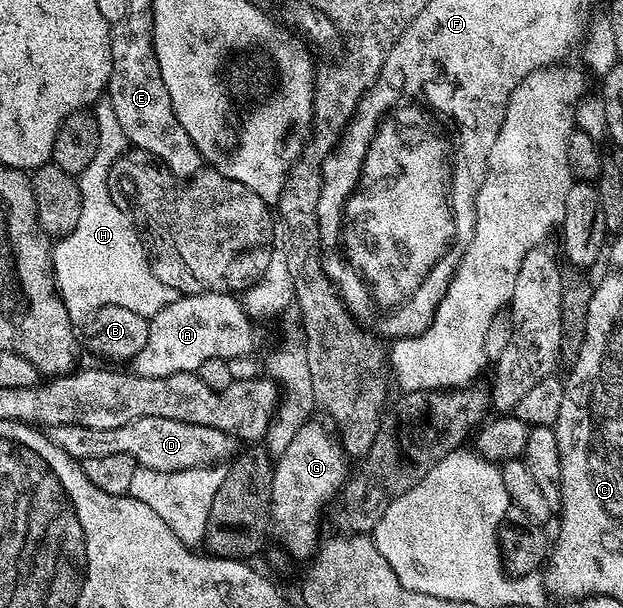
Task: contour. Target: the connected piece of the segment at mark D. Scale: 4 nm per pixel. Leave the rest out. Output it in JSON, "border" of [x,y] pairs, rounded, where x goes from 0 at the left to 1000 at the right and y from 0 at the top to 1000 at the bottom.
{"border":[[[228,686],[213,689],[213,696],[201,696],[201,702],[167,706],[85,699],[72,714],[119,758],[130,762],[136,755],[156,755],[167,748],[207,748],[218,766],[249,776],[284,776],[300,770],[352,765],[376,753],[380,743],[380,727],[366,712],[348,709],[342,702],[323,702],[323,696],[291,696],[291,689]]]}

